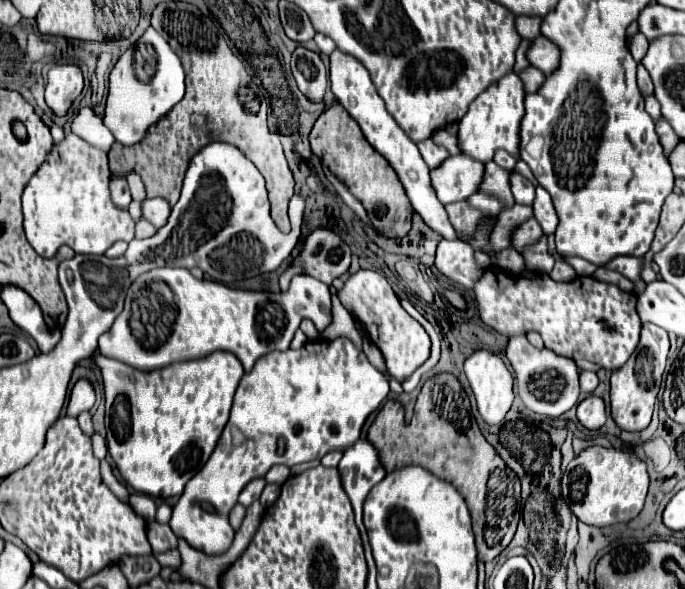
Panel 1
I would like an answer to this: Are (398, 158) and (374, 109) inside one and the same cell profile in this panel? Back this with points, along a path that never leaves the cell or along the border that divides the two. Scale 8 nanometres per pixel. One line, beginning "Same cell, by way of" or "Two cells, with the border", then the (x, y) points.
Same cell, by way of (386, 144), (386, 129)

